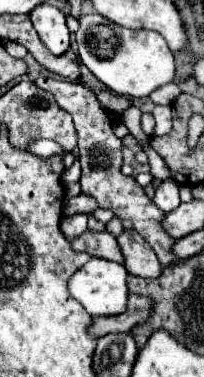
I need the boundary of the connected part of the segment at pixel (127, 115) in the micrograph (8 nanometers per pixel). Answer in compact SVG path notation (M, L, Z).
M130 106L130 108L126 108L126 110L120 114L120 120L126 124L126 128L128 128L130 134L139 141L139 144L144 146L150 144L151 137L142 132L142 128L140 128L140 116L142 116L142 112L140 112L136 106Z

